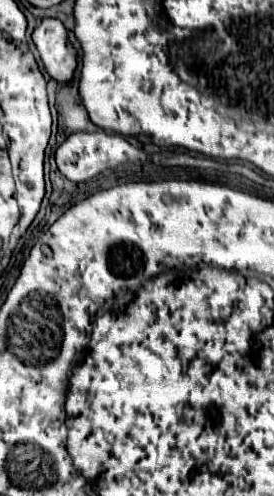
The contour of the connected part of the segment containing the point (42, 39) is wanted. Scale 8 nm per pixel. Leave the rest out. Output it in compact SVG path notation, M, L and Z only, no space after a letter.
M44 18L32 32L32 40L48 76L58 84L72 82L78 66L78 52L70 44L64 24L56 18Z

